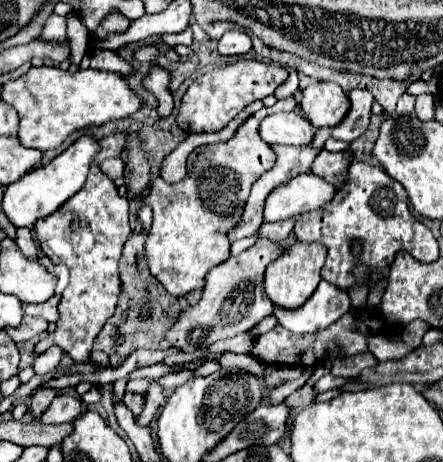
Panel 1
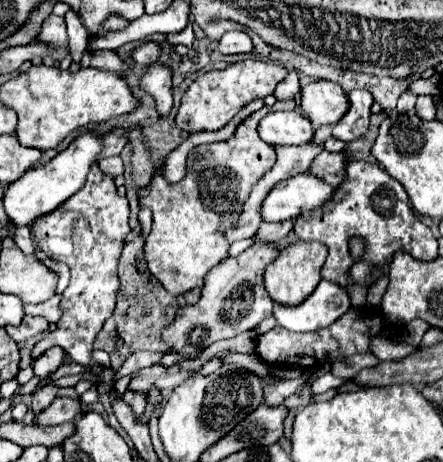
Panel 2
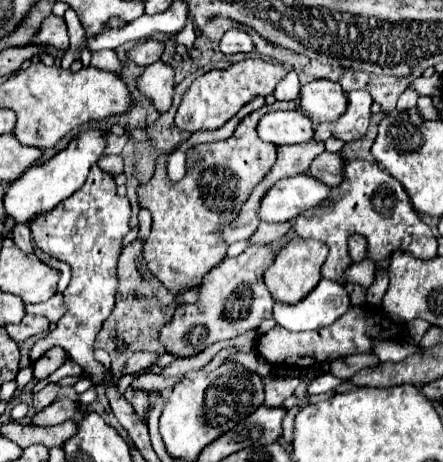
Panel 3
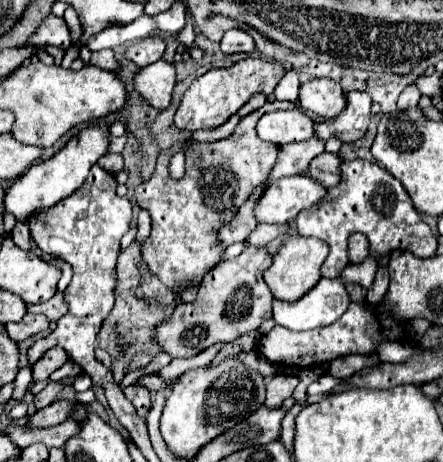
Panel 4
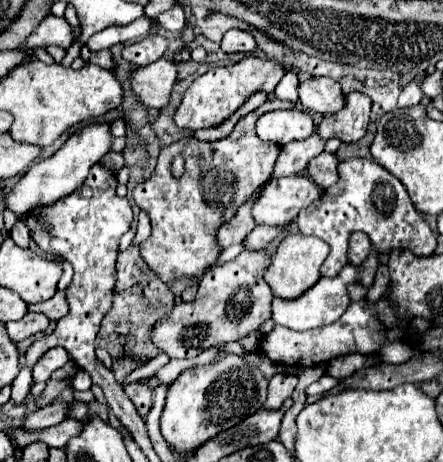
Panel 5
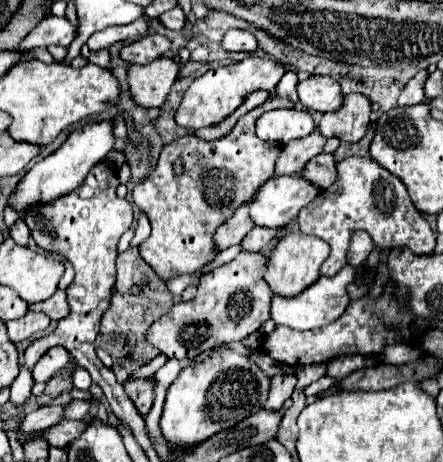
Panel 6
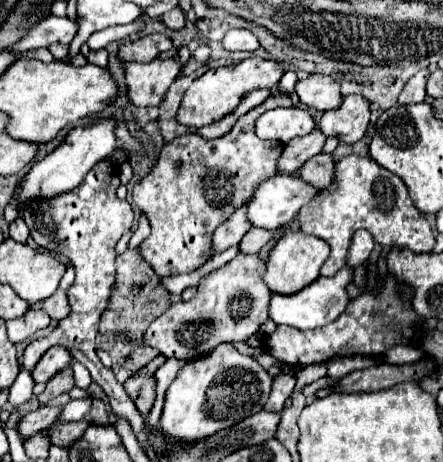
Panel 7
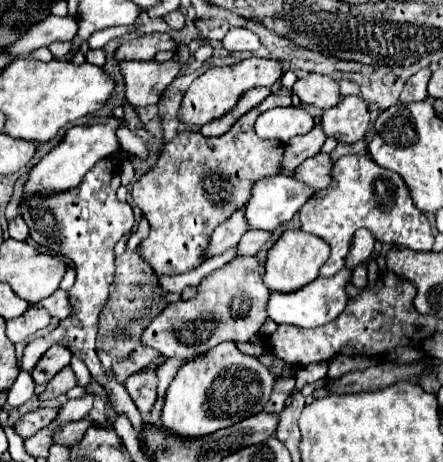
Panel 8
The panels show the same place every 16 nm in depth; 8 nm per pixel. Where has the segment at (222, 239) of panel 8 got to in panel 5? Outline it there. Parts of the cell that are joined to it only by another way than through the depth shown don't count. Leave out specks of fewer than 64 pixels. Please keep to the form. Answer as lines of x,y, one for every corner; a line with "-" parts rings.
248,200
246,204
242,204
242,206
238,208
238,212
232,216
232,220
228,220
226,224
222,224
222,226
218,228
218,232
216,232
216,242
218,242
218,246
220,246
222,250
228,248
228,246
232,246
232,244
242,242
242,240
248,236
248,232
256,226
256,224
252,224
250,206
252,206
252,200

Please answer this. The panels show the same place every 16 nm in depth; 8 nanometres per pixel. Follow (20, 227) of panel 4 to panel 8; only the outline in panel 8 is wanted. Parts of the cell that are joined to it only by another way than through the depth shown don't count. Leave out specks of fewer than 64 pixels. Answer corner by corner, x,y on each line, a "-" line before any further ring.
16,216
16,218
12,218
8,222
8,232
16,240
26,240
28,238
28,226
26,226
26,222
20,216

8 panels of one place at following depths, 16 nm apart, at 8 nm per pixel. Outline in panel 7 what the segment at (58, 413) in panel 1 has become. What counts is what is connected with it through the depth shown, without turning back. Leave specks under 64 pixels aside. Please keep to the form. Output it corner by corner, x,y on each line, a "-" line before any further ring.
42,406
42,408
38,408
36,412
30,412
30,414
22,416
20,422
16,424
16,432
18,432
20,436
24,436
24,438
34,436
36,432
48,428
54,420
58,420
58,416
60,416
60,406
56,406
56,408

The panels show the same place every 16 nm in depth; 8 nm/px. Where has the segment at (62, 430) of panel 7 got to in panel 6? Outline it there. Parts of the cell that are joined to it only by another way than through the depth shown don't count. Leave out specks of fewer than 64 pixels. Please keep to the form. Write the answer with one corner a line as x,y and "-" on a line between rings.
70,420
70,422
60,422
60,424
56,424
56,426
52,426
52,428
48,428
48,430
44,430
44,438
50,442
50,446
68,446
74,438
78,438
82,432
84,432
84,428
88,426
88,422
74,422
74,420

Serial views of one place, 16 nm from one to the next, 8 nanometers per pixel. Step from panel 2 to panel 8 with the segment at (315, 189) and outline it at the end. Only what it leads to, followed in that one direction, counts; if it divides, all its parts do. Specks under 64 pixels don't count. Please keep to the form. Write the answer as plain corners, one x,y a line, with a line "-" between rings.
276,174
276,176
268,176
264,180
256,180
256,184
252,184
250,198
244,206
246,208
244,216
248,218
248,226
258,228
258,230
274,230
282,222
292,220
292,216
312,198
312,194
314,194
312,188
308,188
306,184
302,184
296,178
286,176
286,174

